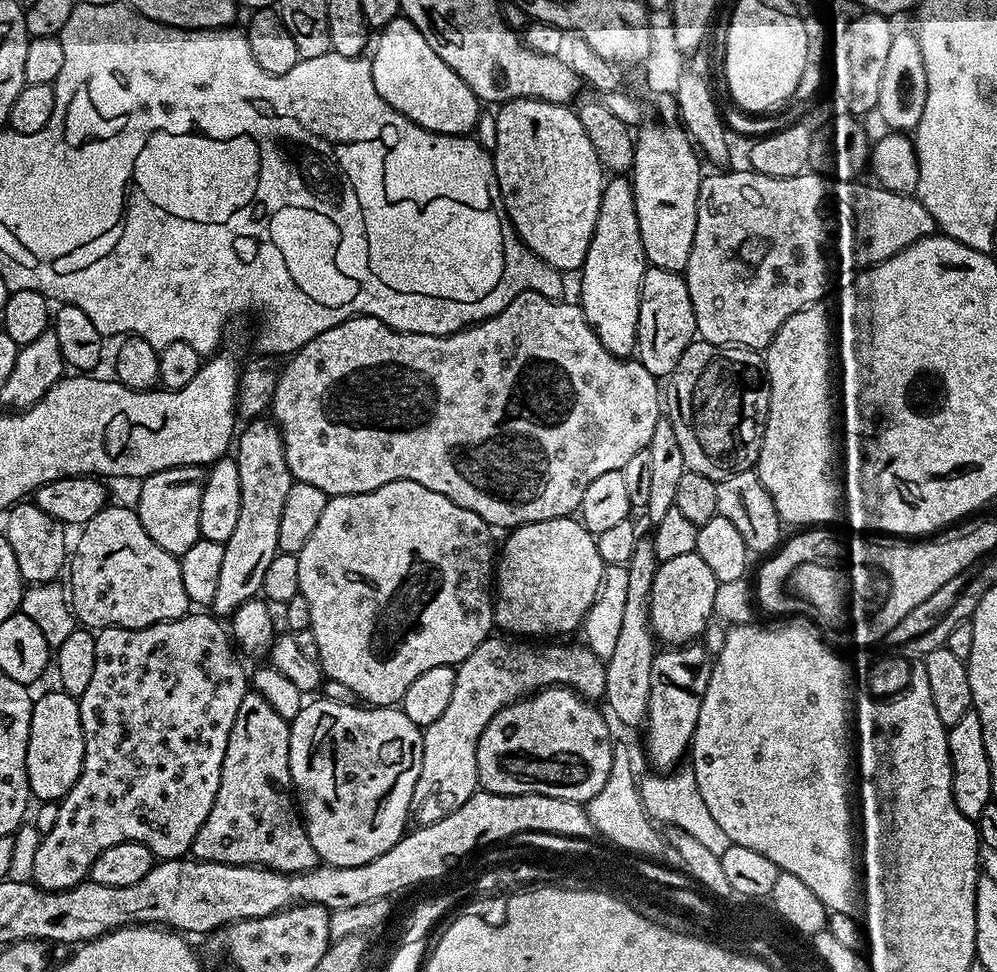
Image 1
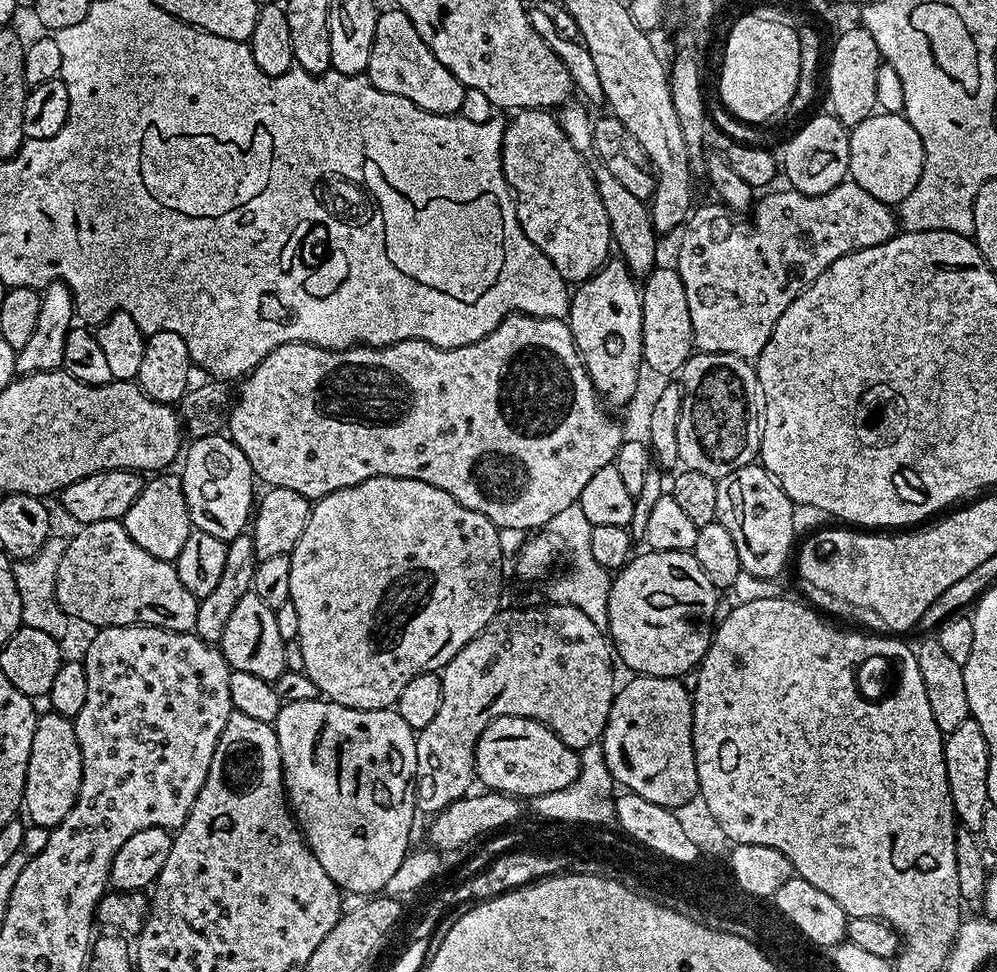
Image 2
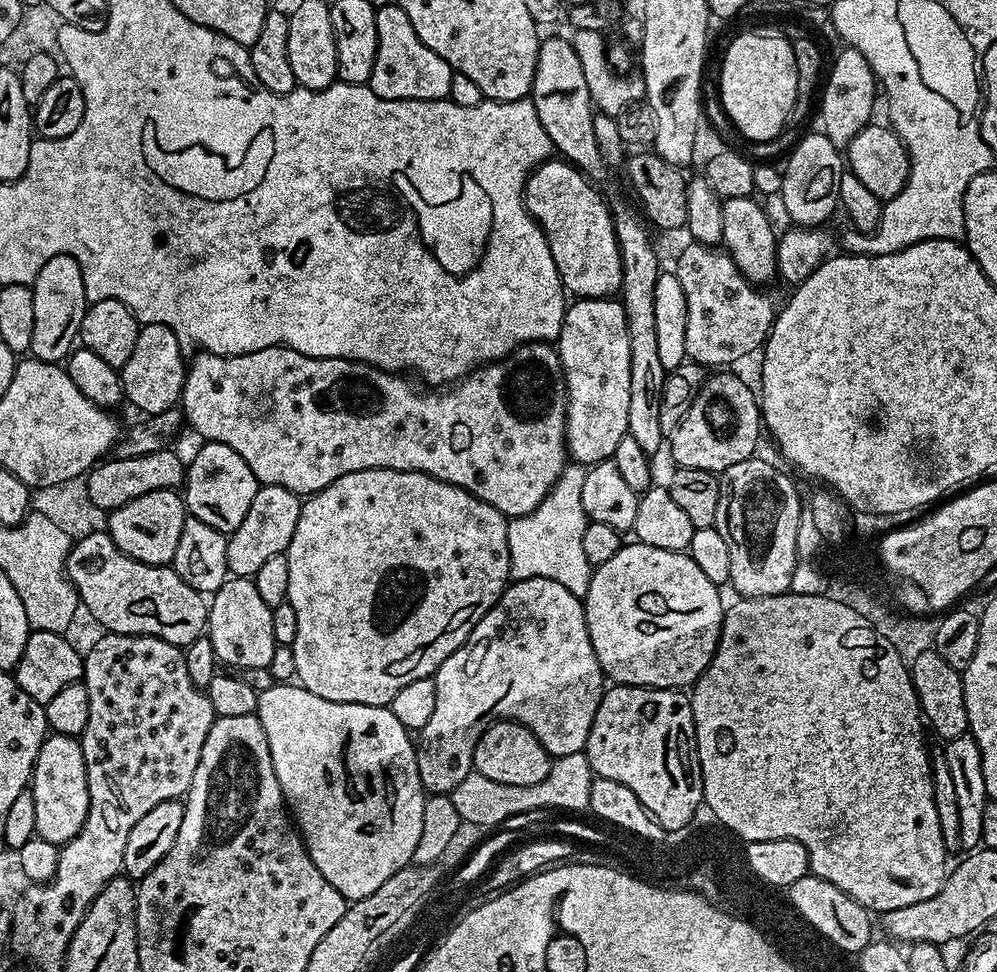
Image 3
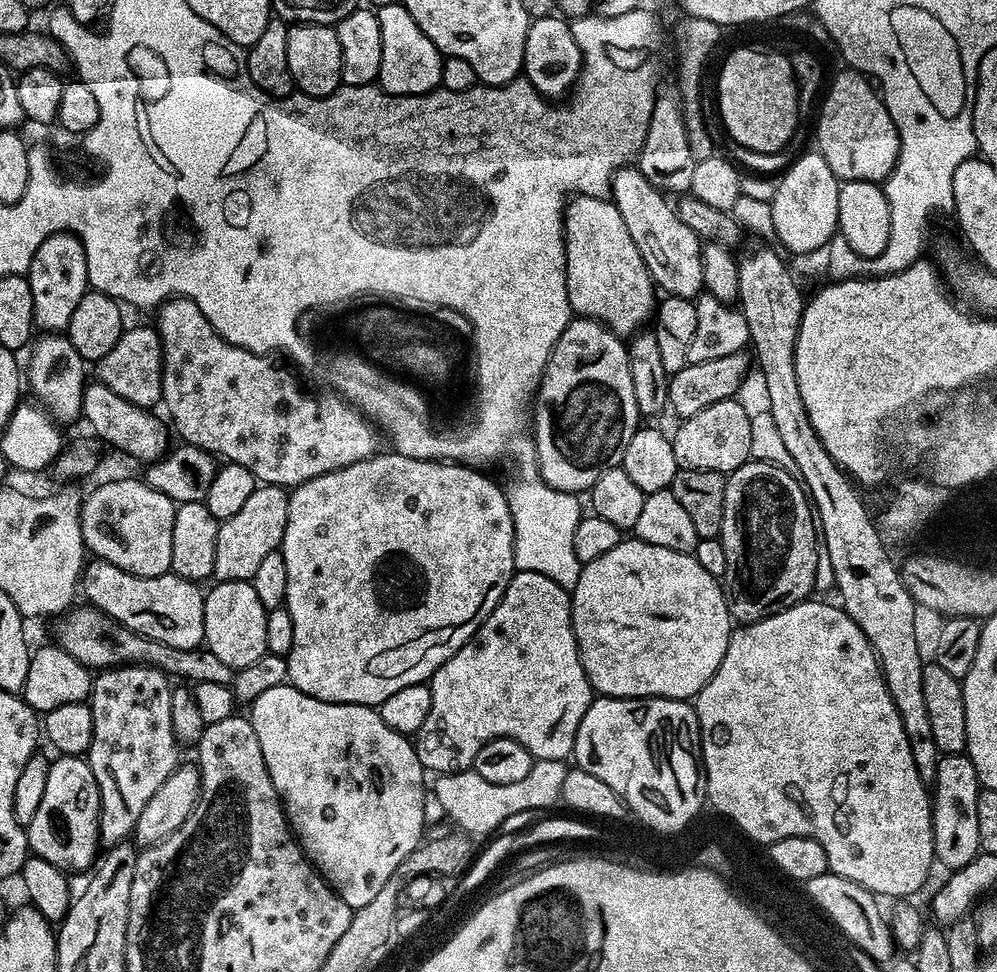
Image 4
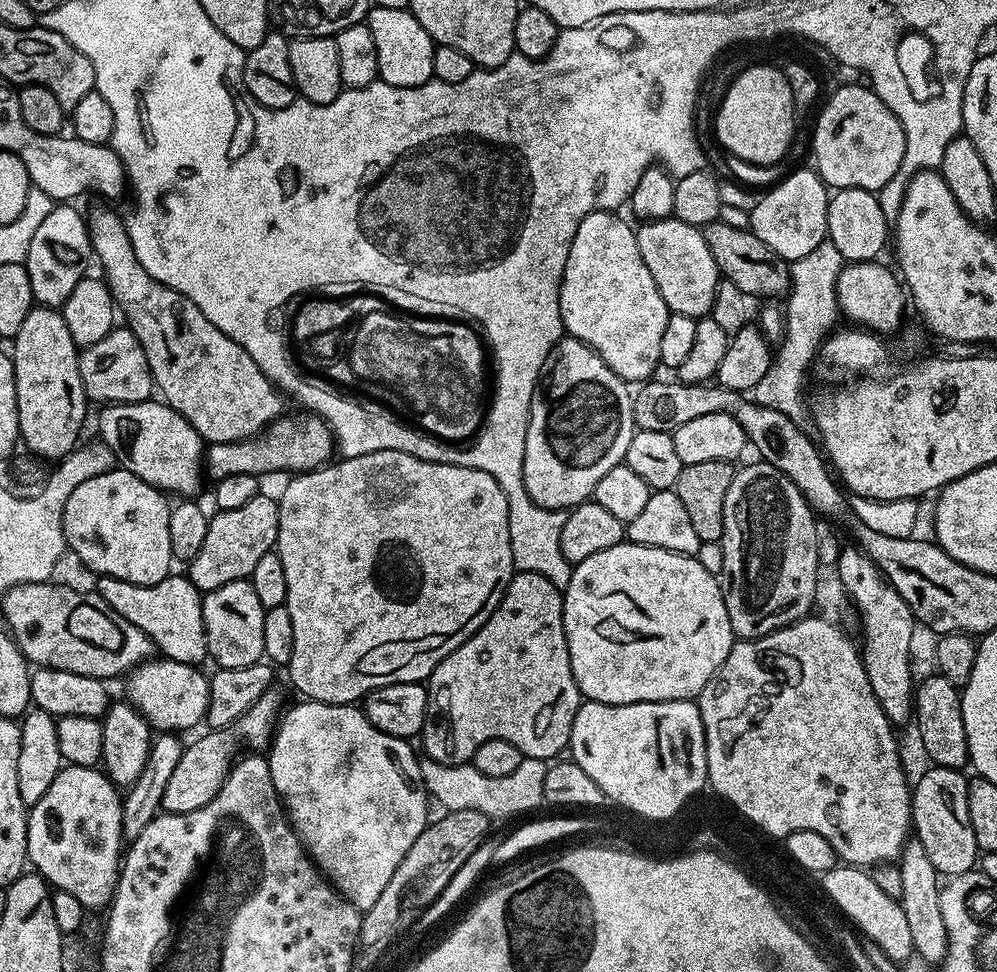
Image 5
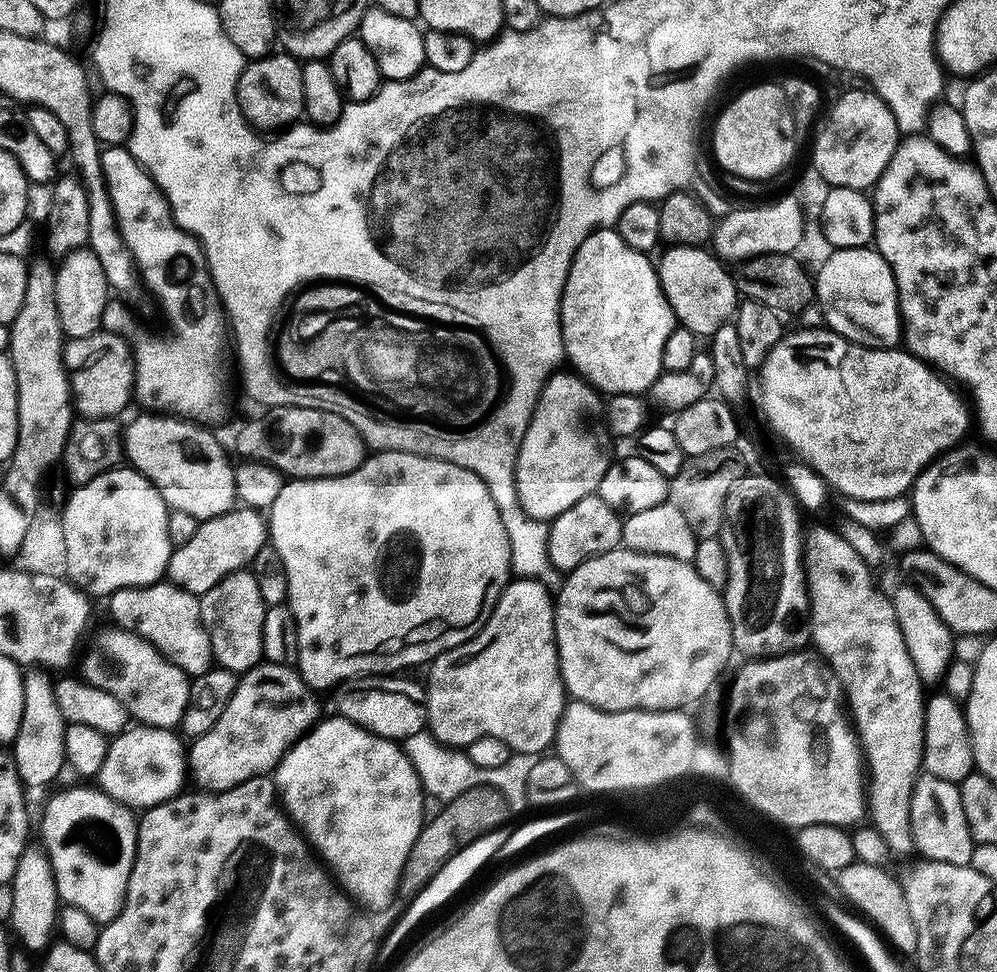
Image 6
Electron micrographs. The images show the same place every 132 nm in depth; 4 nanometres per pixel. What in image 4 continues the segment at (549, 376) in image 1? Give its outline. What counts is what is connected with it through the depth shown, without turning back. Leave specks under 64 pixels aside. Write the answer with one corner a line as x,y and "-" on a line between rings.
174,296
172,299
164,301
155,313
155,316
156,321
154,321
154,327
160,334
162,350
164,351
162,404
163,407
168,407
169,417
167,416
167,419
170,421
175,435
177,432
177,434
181,436
179,439
183,441
183,443
198,446
202,450
211,452
213,456
229,464
241,464
242,466
246,466
246,470
250,470
250,474
254,474
261,485
275,486
285,490
297,488
298,485
304,484
308,480
318,478
327,472
333,472
336,468
345,468
354,462
362,462
366,458
377,455
378,449
381,447
381,445
379,446
381,433
378,431
377,425
369,420
355,403
345,399
339,391
327,390
328,392
311,392
310,389
303,388
303,386
300,385
299,378
296,377
290,369
283,368
280,364
275,364
275,362
272,361
273,357
271,355
251,352
250,350
239,348
230,342
226,342
216,333
214,326
210,326
206,314
202,314
202,310
198,310
196,303
194,303
193,300
187,300
184,296

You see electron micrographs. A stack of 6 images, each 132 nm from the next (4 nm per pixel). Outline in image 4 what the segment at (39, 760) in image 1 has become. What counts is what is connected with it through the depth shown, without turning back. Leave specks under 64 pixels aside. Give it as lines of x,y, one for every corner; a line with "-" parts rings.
57,755
48,766
46,790
34,818
26,826
31,855
54,862
64,872
87,873
98,859
100,842
100,791
84,756

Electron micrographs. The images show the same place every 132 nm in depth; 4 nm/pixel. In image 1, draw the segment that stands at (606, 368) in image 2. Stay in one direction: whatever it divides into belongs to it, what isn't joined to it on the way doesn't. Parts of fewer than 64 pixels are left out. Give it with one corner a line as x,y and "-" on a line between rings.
616,174
605,183
594,238
590,238
590,250
586,250
584,267
578,272
578,303
602,346
606,346
610,354
621,358
631,357
636,350
640,291
645,267
632,182
627,175

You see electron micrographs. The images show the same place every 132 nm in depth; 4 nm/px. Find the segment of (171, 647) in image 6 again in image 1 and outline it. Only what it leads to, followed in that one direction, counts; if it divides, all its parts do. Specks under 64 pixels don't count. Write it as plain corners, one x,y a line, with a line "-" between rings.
106,506
98,514
94,514
94,518
90,518
90,522
86,522
79,529
80,537
74,540
74,551
70,556
70,572
72,568
72,592
70,588
70,600
74,605
74,615
77,621
89,630
99,630
102,628
145,628
151,624
160,624
163,620
177,620
189,615
190,601
186,594
186,586
182,586
182,570
180,569
179,559
171,556
166,550
162,550
162,546
158,546
158,542
154,542
154,538
150,538
150,534
146,534
146,526
142,526
142,522
135,510
131,507
112,507

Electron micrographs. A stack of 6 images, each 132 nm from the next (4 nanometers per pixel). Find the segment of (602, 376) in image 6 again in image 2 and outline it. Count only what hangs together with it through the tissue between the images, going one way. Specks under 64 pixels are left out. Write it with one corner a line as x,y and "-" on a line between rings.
520,110
511,121
507,121
504,129
504,145
502,146
502,166
504,177
516,202
516,217
520,229
530,238
550,262
569,282
583,282
604,267
613,247
610,222
606,218
606,209
602,207
602,198
598,194
596,179
592,176
592,168
585,157
570,142
570,138
562,130
559,119
548,110

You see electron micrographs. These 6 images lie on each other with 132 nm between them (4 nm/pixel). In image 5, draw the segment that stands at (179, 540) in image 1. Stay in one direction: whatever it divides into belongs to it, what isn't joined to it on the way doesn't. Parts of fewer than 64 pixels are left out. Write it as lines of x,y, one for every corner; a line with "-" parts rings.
119,466
98,474
70,498
64,511
64,538
73,552
97,577
113,576
131,584
150,586
162,582
173,571
170,546
169,497
160,489
142,482

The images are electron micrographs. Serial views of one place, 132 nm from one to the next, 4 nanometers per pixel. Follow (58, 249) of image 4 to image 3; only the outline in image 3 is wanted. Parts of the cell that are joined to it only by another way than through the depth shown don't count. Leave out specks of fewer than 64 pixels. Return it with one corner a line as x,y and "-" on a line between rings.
58,254
38,270
35,282
30,286
34,294
34,338
31,355
47,364
63,361
77,343
82,318
90,301
86,298
86,286
82,282
82,270
74,258

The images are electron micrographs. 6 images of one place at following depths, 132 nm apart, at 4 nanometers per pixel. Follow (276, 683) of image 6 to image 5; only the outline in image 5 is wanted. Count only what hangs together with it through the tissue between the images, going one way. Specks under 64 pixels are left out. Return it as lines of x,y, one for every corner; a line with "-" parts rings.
273,686
266,689
253,702
250,710
246,710
246,714
242,714
242,718
238,718
232,723
231,734
224,730
208,730
205,731
205,736
198,737
193,744
189,743
185,747
178,766
171,774
170,783
166,785
166,790
162,793
160,807
164,812
186,814
206,806
206,802
210,802
210,798
214,798
214,794
218,794
222,782
228,777
228,771
231,770
237,759
236,740
240,744
245,744
248,747
245,749
248,750
264,750
271,745
272,738
276,735
276,725
282,715
282,709
285,707
284,696
278,688

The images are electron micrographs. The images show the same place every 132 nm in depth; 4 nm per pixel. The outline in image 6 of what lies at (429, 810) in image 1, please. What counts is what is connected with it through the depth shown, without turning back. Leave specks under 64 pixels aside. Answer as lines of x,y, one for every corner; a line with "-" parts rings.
516,578
508,583
504,588
504,592
498,598
498,602
494,606
490,618
482,626
482,630
478,634
474,634
474,638
470,638
466,642
462,642
458,646
454,646
440,656
437,656
435,660
431,661
428,670
428,684
426,683
428,723
426,728
438,742
447,744
450,748
464,750
467,749
470,742
474,742
483,736
489,736
490,738
502,738
502,742
506,742
506,746
510,746
513,753
516,754
544,754
553,747
556,731
564,713
566,689
564,687
564,679
560,676
560,659
558,658
558,650
556,649
556,610
554,607
554,596
549,588
542,586
537,580

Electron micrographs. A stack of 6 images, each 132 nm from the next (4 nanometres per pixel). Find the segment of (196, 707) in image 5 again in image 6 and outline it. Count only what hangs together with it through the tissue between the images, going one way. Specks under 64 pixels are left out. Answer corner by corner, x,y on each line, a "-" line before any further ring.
115,630
116,632
100,632
92,646
92,652
84,662
83,679
89,684
106,690
106,694
114,694
118,702
126,706
129,717
133,721
149,728
171,728
179,725
182,714
186,710
186,702
190,698
190,678
174,662
170,662
148,640
136,635
131,630

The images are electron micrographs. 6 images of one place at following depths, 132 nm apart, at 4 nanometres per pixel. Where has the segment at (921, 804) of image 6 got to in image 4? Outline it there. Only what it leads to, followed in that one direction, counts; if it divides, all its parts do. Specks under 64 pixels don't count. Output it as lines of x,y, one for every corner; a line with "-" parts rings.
967,754
941,755
936,771
936,782
931,789
932,833
934,834
935,859
955,870
966,866
975,856
981,855
978,838
978,794
981,782
976,767

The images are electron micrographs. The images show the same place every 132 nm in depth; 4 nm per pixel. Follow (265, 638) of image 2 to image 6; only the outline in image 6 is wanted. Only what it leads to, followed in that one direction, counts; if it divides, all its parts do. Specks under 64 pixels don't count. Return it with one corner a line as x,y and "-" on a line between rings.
251,571
235,572
222,578
222,582
218,582
214,590
206,590
199,601
200,617
212,643
213,661
219,667
237,674
249,672
255,664
261,663
264,655
262,626
266,605
262,590
258,590
258,582

